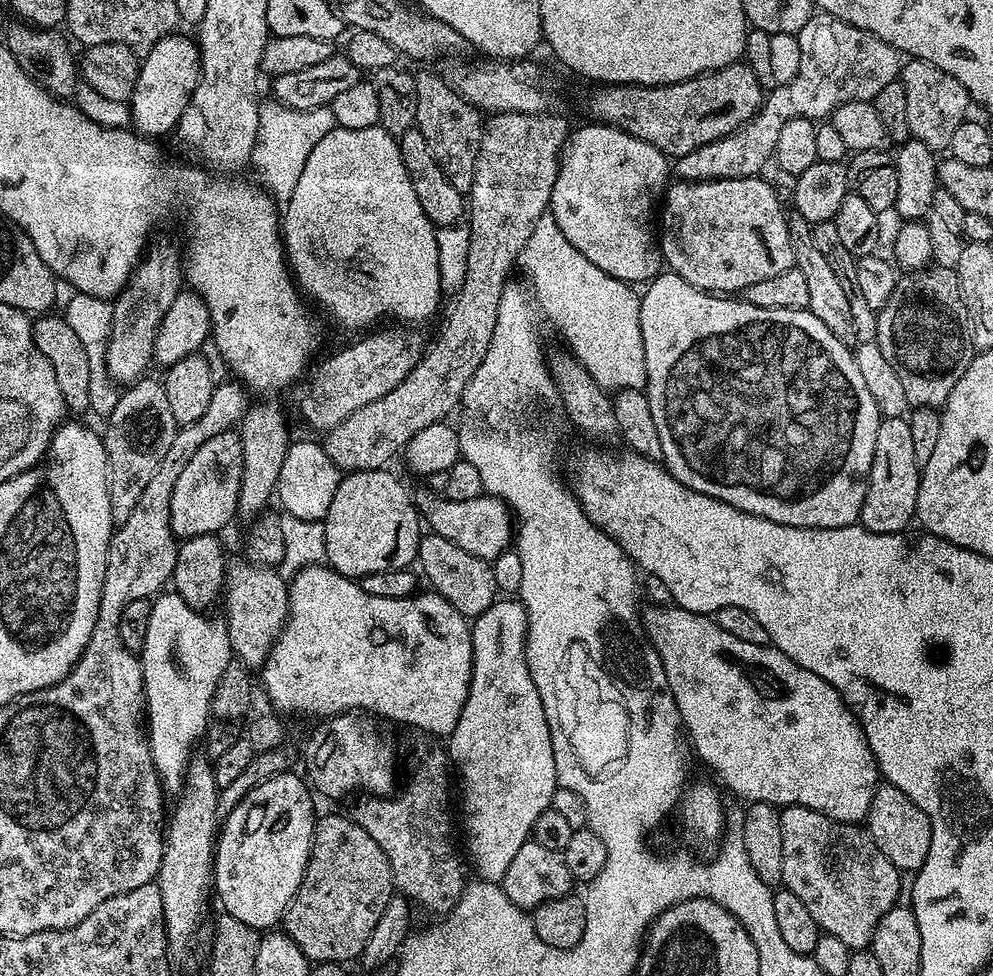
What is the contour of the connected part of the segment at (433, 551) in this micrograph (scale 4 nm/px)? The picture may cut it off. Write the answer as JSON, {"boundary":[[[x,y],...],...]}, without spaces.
{"boundary":[[[424,534],[421,535],[420,545],[418,546],[418,550],[416,551],[418,557],[418,565],[420,564],[419,571],[422,573],[424,571],[424,576],[429,580],[431,591],[435,592],[437,596],[441,596],[442,598],[446,598],[446,602],[450,602],[450,606],[454,606],[454,610],[458,610],[465,618],[475,618],[483,614],[486,610],[490,610],[490,606],[496,599],[498,599],[498,593],[496,591],[496,583],[494,582],[494,570],[492,569],[491,563],[487,560],[483,560],[482,558],[478,558],[474,554],[470,554],[470,550],[462,550],[462,546],[454,546],[454,542],[450,542],[446,538],[442,538],[441,536],[437,536],[435,534]]]}

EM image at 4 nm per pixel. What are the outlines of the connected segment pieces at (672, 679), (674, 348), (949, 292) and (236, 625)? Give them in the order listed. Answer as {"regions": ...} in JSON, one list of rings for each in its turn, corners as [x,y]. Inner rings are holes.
{"regions":[[[[648,606],[643,609],[642,623],[647,643],[651,644],[660,656],[662,666],[666,670],[666,678],[672,691],[672,697],[680,711],[683,731],[686,733],[687,739],[688,736],[692,739],[692,748],[696,751],[697,758],[717,776],[715,779],[721,785],[724,783],[734,795],[741,796],[744,802],[775,804],[777,806],[797,804],[803,808],[818,810],[818,814],[826,814],[826,818],[837,820],[843,824],[855,824],[867,817],[870,802],[878,783],[876,759],[870,750],[870,742],[866,742],[864,727],[860,724],[859,718],[838,694],[838,690],[834,690],[834,686],[830,686],[830,682],[818,678],[818,674],[810,674],[810,670],[798,666],[798,662],[786,658],[786,654],[782,654],[777,648],[768,644],[742,642],[742,638],[734,638],[734,634],[726,634],[726,630],[722,630],[722,626],[718,626],[715,619],[708,614],[691,612],[675,606]]],[[[671,270],[661,271],[660,275],[643,289],[640,298],[640,325],[642,326],[642,346],[646,358],[646,374],[648,375],[646,391],[650,402],[650,414],[654,414],[654,426],[658,426],[658,438],[662,442],[662,454],[664,455],[662,463],[674,478],[678,478],[678,482],[690,486],[690,490],[698,490],[710,498],[718,498],[743,512],[749,512],[755,516],[766,518],[770,522],[778,522],[795,528],[841,528],[859,521],[862,502],[866,498],[866,490],[868,489],[870,466],[874,462],[874,438],[878,438],[878,426],[882,417],[874,398],[870,398],[870,390],[866,390],[866,382],[856,365],[853,349],[847,348],[849,345],[845,341],[839,340],[834,334],[830,334],[830,329],[824,323],[818,322],[818,318],[814,318],[812,312],[807,310],[762,310],[743,299],[725,298],[723,295],[704,292],[700,288],[690,286]]],[[[932,267],[901,275],[894,294],[890,294],[890,302],[876,312],[875,342],[886,362],[894,366],[894,374],[902,381],[902,390],[906,390],[912,408],[939,409],[944,405],[969,361],[964,356],[966,332],[962,327],[966,304],[960,298],[955,267]]],[[[240,558],[237,564],[227,565],[222,593],[225,614],[222,619],[228,625],[233,657],[250,670],[263,668],[264,659],[288,621],[288,586],[289,581],[276,568],[250,564],[244,558]]]]}

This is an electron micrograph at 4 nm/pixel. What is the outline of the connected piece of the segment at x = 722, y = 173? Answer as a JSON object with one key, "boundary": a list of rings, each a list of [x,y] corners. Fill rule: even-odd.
{"boundary":[[[817,11],[810,18],[810,22],[802,26],[798,35],[802,46],[802,62],[798,65],[796,77],[789,84],[782,84],[771,89],[765,95],[764,103],[760,105],[756,115],[748,119],[743,128],[739,128],[731,136],[723,136],[712,144],[703,144],[698,149],[698,156],[701,156],[700,174],[698,174],[700,180],[729,180],[760,176],[763,168],[775,157],[778,134],[782,131],[782,126],[790,122],[790,118],[806,118],[813,122],[823,121],[831,117],[835,108],[851,100],[875,101],[878,90],[882,90],[882,86],[890,86],[890,82],[894,82],[899,77],[902,67],[901,53],[886,42],[874,38],[874,34],[866,30],[858,30],[858,26],[850,26],[828,12]]]}

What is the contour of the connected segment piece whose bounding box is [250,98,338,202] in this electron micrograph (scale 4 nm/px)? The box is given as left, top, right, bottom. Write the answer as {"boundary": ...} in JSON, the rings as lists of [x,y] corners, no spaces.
{"boundary":[[[275,98],[263,101],[258,110],[258,134],[254,142],[251,171],[256,171],[255,179],[261,188],[277,202],[287,202],[298,186],[298,178],[306,167],[306,158],[310,150],[338,127],[331,107],[325,106],[314,110],[294,110],[280,104]]]}

